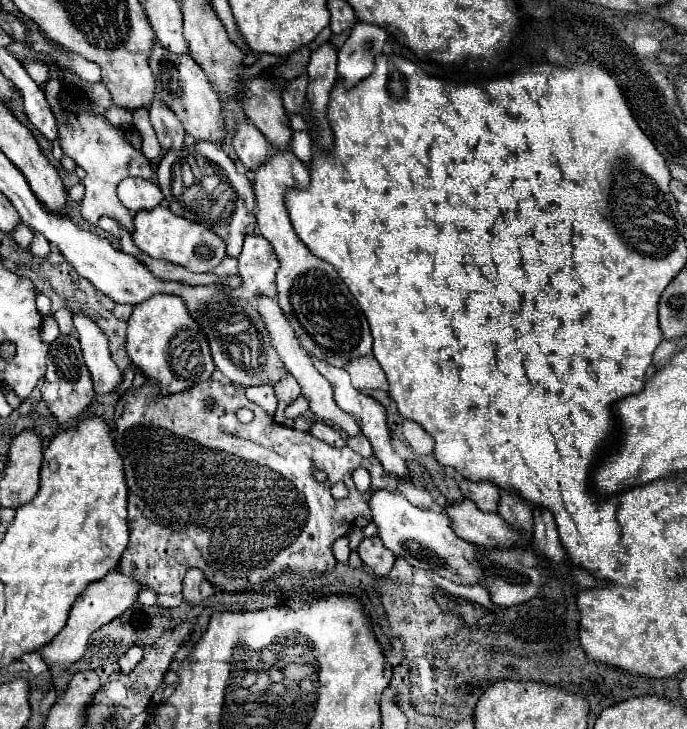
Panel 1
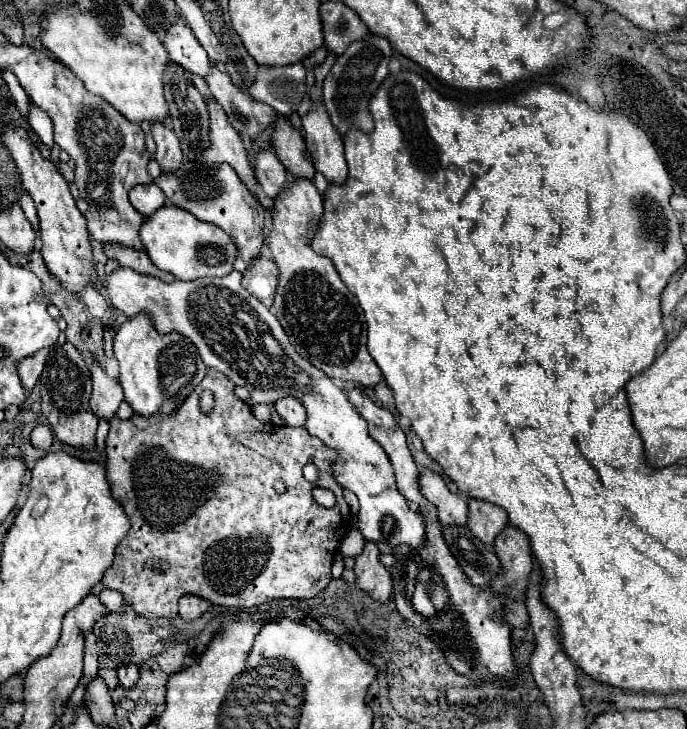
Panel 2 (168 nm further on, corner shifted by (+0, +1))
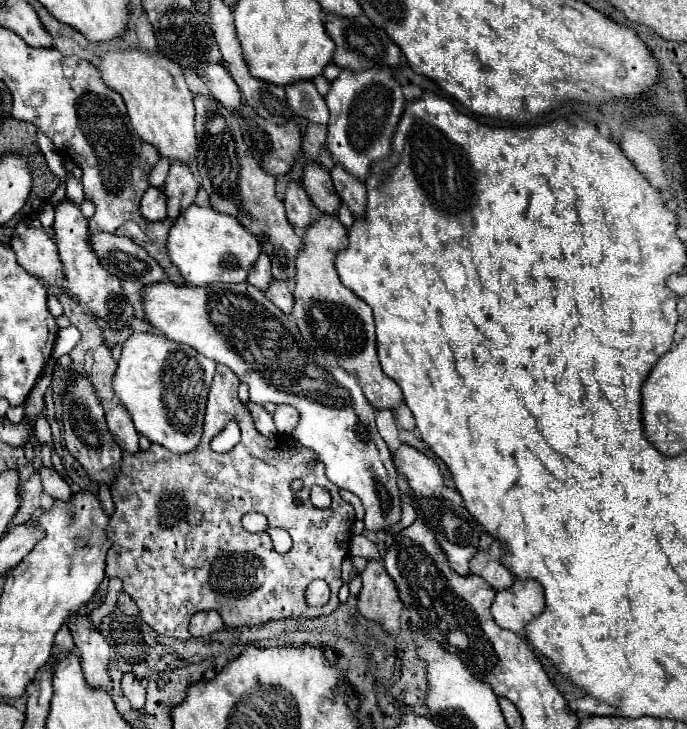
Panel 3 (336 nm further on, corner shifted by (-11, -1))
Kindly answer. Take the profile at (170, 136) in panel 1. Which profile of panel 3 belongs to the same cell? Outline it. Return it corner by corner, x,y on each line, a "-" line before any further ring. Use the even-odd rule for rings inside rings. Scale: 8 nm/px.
180,162
170,164
170,172
168,172
168,178
164,184
170,220
176,220
188,206
194,204
198,188
200,188
200,184
188,166
184,166

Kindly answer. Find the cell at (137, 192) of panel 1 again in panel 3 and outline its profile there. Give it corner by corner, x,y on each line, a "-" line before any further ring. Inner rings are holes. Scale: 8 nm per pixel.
148,188
140,202
140,212
146,222
160,222
166,218
166,196
158,188

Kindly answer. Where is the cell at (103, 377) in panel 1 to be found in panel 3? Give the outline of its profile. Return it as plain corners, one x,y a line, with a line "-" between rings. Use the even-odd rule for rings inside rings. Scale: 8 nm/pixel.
120,404
116,408
112,408
110,414
106,414
106,424
114,436
114,442
122,450
132,452
132,454
138,452
138,434
132,426
132,420
128,418
128,412

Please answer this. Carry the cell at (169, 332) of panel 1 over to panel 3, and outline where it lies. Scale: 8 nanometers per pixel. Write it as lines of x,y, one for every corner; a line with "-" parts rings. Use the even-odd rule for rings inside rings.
134,332
122,346
122,358
112,380
112,390
128,410
140,436
174,454
188,454
198,448
202,438
206,396
214,372
216,362
200,356
190,346
150,332

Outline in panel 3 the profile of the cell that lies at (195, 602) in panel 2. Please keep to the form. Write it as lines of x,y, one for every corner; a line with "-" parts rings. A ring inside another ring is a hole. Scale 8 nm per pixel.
200,612
200,614
194,614
192,622
190,622
190,634
192,636
210,636
218,630
224,628
224,622
218,614
214,612

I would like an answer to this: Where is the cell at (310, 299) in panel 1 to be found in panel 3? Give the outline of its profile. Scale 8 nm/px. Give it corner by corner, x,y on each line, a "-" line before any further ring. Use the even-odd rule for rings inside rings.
318,214
314,224
304,234
302,254
296,258
296,288
294,288
294,320
316,350
316,354
328,358
334,366
344,366
360,378
360,386
368,402
378,410
396,410
402,402
400,386
388,378
378,362
376,340
374,340
374,318
368,304
364,304
352,290
348,290
336,272
334,258
348,246
348,232
336,216

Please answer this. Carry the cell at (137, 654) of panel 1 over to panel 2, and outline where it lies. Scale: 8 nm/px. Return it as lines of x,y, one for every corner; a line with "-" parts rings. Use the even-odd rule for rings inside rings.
127,664
127,666
119,668
117,674
119,674
119,684
121,684
123,688
131,688
131,686
135,686
135,682
137,682
137,678
139,678
139,666

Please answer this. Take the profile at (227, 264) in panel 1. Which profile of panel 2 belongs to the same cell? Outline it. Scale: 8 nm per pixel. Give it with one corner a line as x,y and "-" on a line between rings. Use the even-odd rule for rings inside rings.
119,266
111,274
105,274
103,286
111,304
125,316
147,312
153,316
159,332
175,330
193,340
207,368
223,372
235,386
245,386
249,390
249,406
277,402
281,396
297,396
309,410
309,420
305,424
309,434
317,436
339,454
333,474
343,488
349,488
359,498
359,532
367,540
383,542
391,548
401,544
423,548
427,544
425,518
421,512
413,512
405,496
397,490
393,468
383,448
367,434
365,420
349,406
345,392
335,386
329,376
313,368
313,364
295,352
289,344
289,336
269,308
245,292
241,286
241,272
233,270
223,278
205,276
193,282
175,280
167,284
155,276

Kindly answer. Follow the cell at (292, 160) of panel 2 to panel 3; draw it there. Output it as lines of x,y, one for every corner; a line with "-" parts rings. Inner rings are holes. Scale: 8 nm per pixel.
308,164
304,170
304,190
308,192
308,196
312,198
314,206
322,212
322,214
338,214
340,208
340,196
334,190
332,178
328,174
328,170
324,170
320,164

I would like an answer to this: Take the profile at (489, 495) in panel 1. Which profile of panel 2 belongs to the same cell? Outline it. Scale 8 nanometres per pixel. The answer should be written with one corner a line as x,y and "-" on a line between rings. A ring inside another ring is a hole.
467,498
469,504
469,528
475,536
479,536
481,542
493,544
495,536
503,530
507,524
507,512
491,502
473,500

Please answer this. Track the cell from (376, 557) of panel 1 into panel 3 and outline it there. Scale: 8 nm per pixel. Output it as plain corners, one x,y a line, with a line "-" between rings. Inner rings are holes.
370,560
360,578
362,590
358,594
358,612
368,620
378,622
384,632
398,634
402,602
384,566
378,560

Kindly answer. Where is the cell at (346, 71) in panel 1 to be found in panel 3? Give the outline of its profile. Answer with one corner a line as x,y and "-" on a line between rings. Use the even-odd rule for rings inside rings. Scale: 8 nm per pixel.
372,68
366,72
342,70
332,82
326,104
330,120
324,148
330,152
334,164
348,170
348,174
360,182
366,182
370,168
392,154
392,136
406,104
400,84
392,78
390,70
384,68

